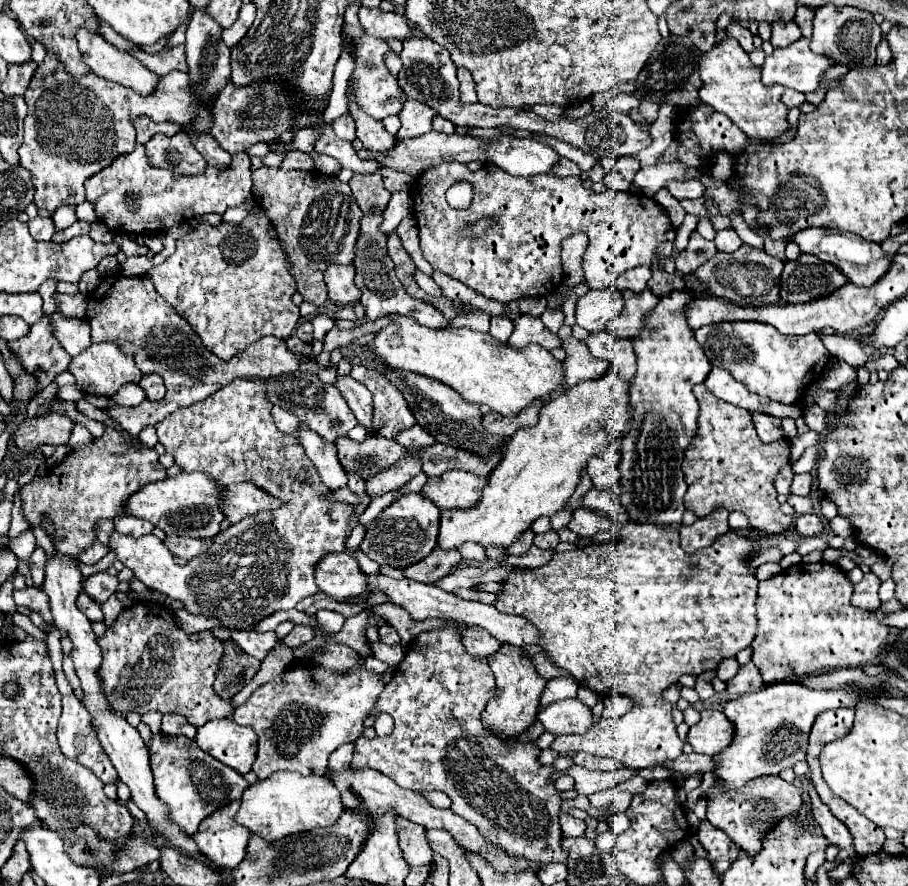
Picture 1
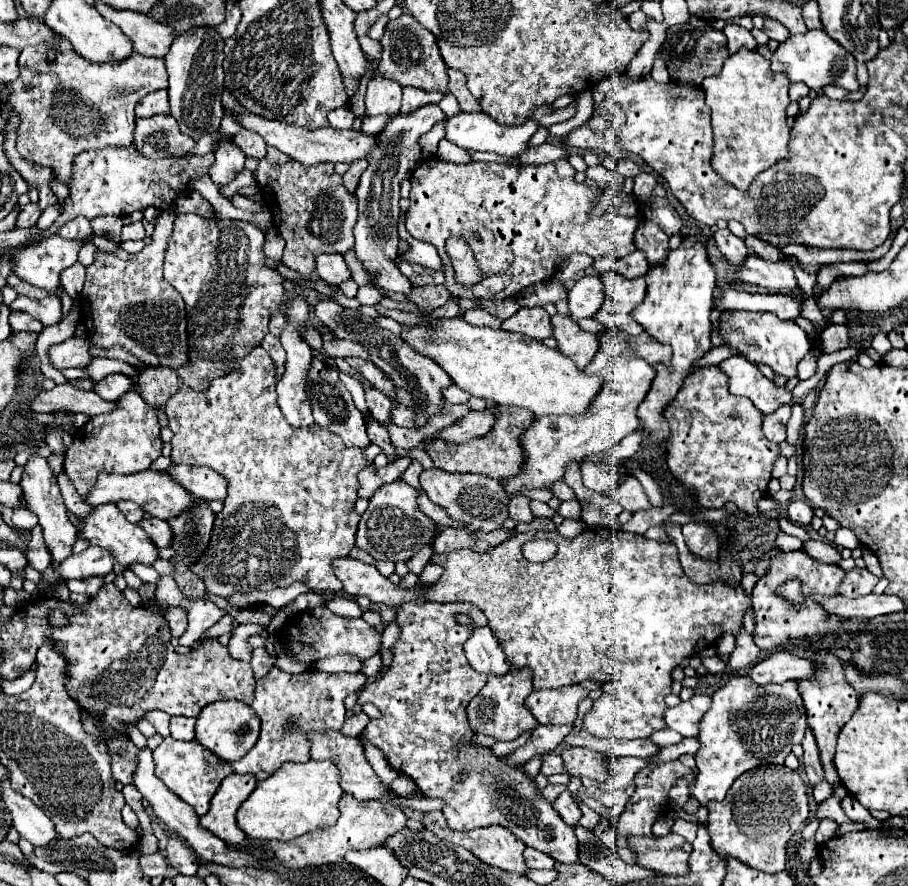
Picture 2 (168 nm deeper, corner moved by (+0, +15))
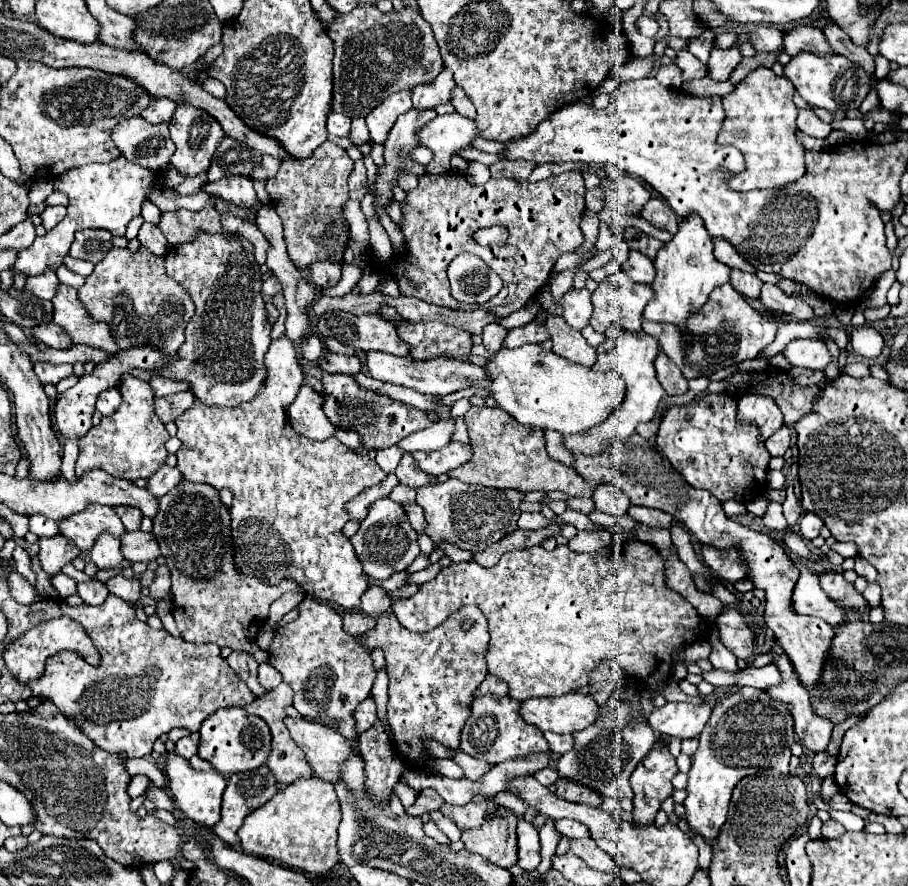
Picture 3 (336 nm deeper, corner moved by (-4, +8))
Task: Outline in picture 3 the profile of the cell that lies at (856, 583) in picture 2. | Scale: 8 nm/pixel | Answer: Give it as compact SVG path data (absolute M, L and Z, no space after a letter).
M830 570L822 572L820 586L832 600L836 600L836 604L840 604L844 608L860 610L860 608L868 606L868 600L854 588L854 584L846 582L840 572L830 572Z

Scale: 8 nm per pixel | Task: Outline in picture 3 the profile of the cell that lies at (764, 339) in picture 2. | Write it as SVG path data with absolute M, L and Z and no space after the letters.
M792 340L782 350L782 356L788 360L790 366L802 366L812 370L824 370L830 362L828 348L822 340Z

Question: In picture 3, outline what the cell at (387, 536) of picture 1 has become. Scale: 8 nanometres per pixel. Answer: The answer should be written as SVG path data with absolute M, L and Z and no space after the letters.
M380 498L370 506L368 516L360 524L360 530L352 536L352 544L358 560L364 566L364 572L378 580L388 578L394 572L406 570L412 564L412 560L420 554L418 532L410 526L404 506L390 498Z

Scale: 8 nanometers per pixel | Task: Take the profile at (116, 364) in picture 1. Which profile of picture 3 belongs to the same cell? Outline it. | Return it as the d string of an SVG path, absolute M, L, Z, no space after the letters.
M36 362L34 372L42 384L58 384L62 378L72 374L72 364L52 364L52 362Z

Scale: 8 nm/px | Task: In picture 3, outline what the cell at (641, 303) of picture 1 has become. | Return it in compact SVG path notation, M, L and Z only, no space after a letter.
M618 270L614 274L610 274L606 280L602 280L596 288L596 292L592 294L592 304L594 304L594 314L590 318L590 324L596 328L596 332L606 332L608 326L612 324L620 324L624 330L628 332L642 332L642 312L646 308L646 304L650 302L652 296L652 288L648 284L638 284L632 282L626 272Z

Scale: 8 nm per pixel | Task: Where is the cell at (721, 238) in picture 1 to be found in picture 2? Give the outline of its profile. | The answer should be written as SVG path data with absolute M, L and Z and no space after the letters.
M720 229L716 235L714 235L714 241L720 249L720 253L724 255L724 259L736 267L742 267L742 261L746 261L748 257L748 249L744 245L744 241L736 235L730 233L730 229Z

